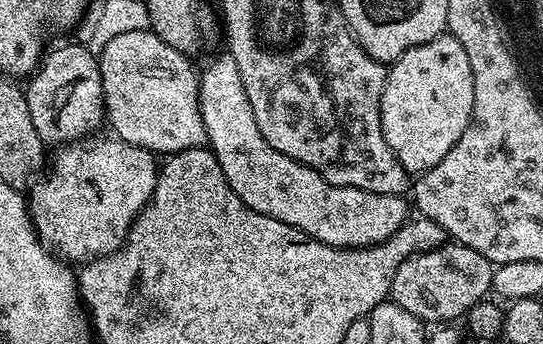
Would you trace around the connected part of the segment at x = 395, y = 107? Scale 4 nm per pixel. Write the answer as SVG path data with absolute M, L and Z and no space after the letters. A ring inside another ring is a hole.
M450 35L435 37L429 43L421 43L409 51L405 51L405 55L401 55L396 61L390 62L387 78L385 79L385 91L381 95L381 127L385 131L385 143L389 143L393 155L397 155L401 167L405 167L408 173L418 175L429 171L433 167L437 167L437 163L441 163L441 159L445 159L445 155L449 155L449 151L455 146L457 139L461 139L461 135L465 131L465 127L471 118L472 111L473 67L469 67L469 59L465 56L465 47L461 47L461 43L457 43L455 37Z

